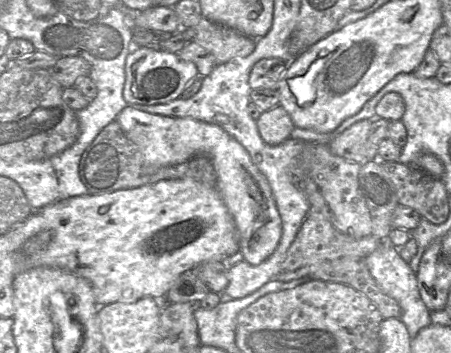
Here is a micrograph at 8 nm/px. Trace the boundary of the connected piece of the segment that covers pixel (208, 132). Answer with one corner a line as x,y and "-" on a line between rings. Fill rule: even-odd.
126,106
116,121
142,153
143,173
151,174
161,167
180,164
196,156
209,158
217,175
217,189
237,227
239,251
244,261
257,266
273,254
282,235
281,218
266,177
240,143
219,126
191,118
149,114
132,106

